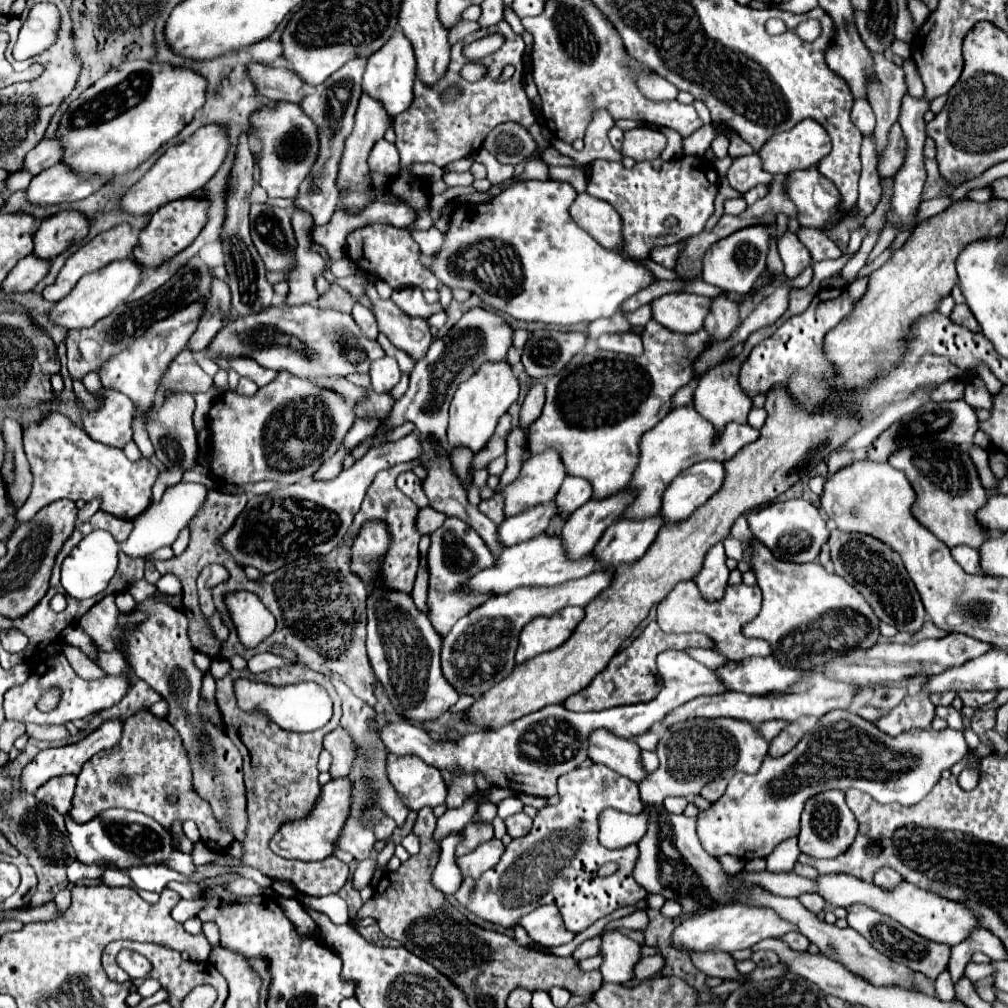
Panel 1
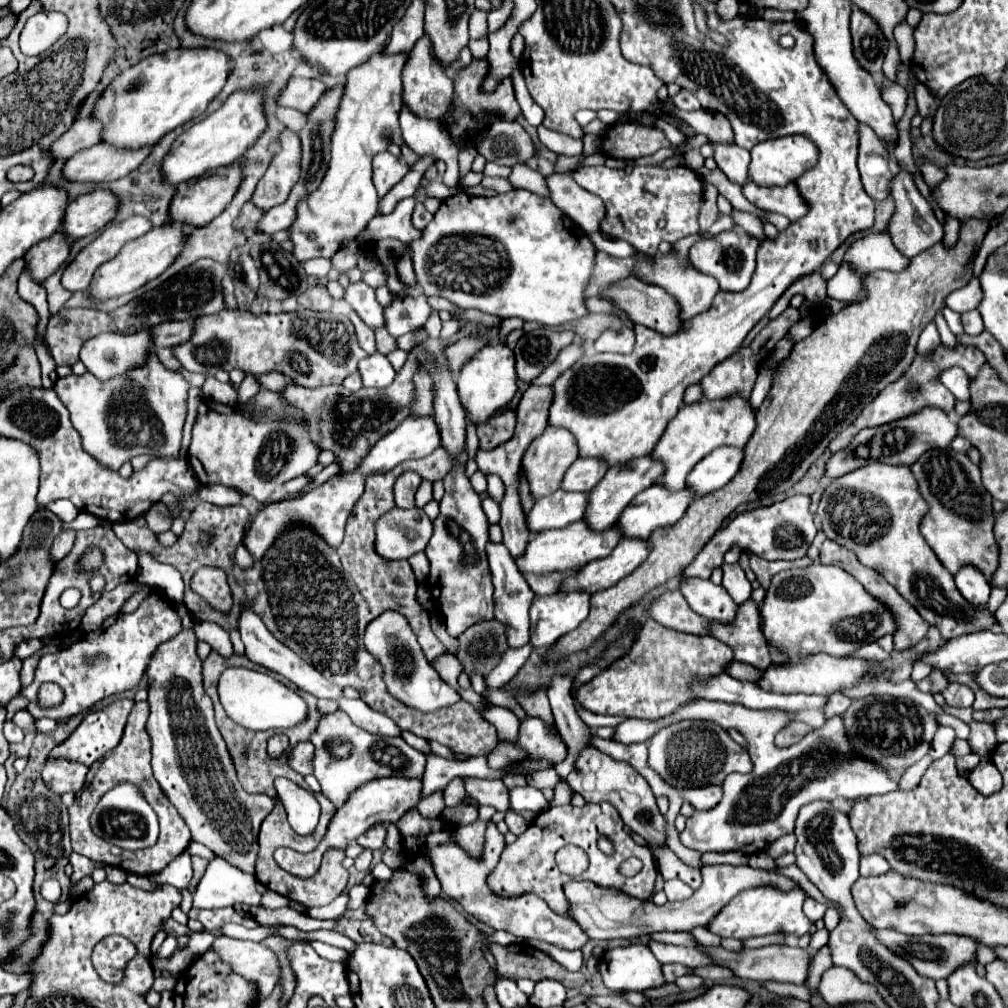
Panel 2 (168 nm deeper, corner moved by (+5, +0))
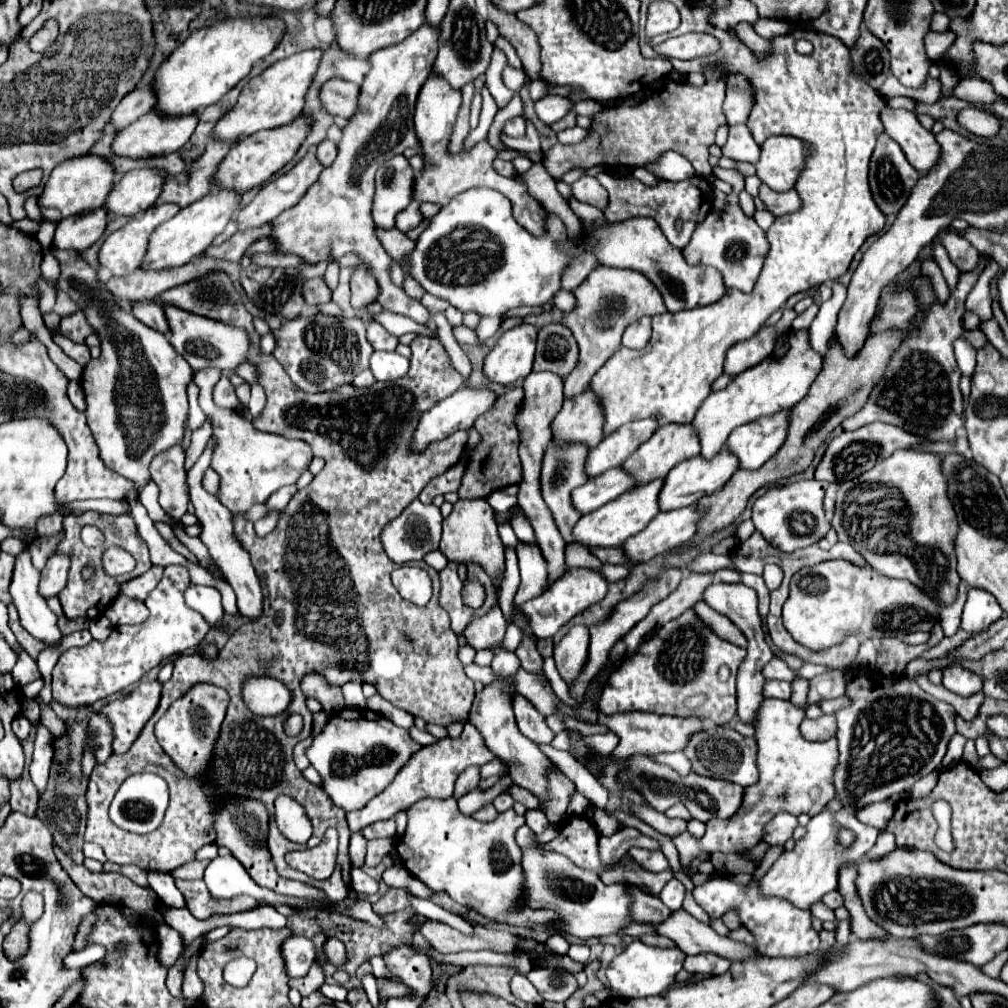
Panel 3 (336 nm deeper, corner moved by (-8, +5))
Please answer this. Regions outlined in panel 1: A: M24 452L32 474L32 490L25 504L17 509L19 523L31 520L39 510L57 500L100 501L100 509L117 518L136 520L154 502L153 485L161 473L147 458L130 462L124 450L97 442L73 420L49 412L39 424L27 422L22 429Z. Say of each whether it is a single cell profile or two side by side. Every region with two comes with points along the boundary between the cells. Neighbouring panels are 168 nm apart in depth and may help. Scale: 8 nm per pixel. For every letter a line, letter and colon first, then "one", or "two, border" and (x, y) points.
A: one

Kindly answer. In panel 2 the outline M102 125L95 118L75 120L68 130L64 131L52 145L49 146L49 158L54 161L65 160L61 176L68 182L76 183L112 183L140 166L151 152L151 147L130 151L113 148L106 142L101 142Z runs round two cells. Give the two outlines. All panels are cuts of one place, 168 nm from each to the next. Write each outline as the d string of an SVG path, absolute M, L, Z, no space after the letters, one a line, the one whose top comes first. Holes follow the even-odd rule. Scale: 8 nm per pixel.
M95 118L75 120L68 130L64 131L52 145L49 146L49 158L68 160L73 154L99 144L102 125Z
M100 142L65 160L61 176L68 182L112 183L133 172L150 152L151 147L130 151Z

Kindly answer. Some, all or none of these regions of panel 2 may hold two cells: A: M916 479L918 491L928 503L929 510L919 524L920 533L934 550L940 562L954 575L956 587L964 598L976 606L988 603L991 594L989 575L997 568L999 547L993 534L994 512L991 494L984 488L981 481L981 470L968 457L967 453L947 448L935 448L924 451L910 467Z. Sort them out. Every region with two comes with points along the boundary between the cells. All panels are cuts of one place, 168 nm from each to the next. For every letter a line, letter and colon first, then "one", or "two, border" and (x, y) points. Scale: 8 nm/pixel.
A: two, border (954, 575), (963, 564), (970, 564), (975, 565), (988, 579)

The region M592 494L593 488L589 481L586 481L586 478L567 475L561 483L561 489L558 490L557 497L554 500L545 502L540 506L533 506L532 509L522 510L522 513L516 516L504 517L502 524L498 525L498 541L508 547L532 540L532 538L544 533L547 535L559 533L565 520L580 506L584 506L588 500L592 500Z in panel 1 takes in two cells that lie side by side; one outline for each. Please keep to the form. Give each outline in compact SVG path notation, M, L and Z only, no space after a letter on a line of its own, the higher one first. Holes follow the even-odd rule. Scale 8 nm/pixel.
M567 475L561 489L558 490L554 502L557 503L560 514L551 521L549 528L545 531L547 535L559 533L564 526L565 520L580 506L584 506L588 500L592 500L593 488L586 478L571 477Z
M551 500L540 506L533 506L532 509L522 510L516 516L504 517L502 524L498 525L498 541L508 547L532 540L544 534L559 514L557 503Z

